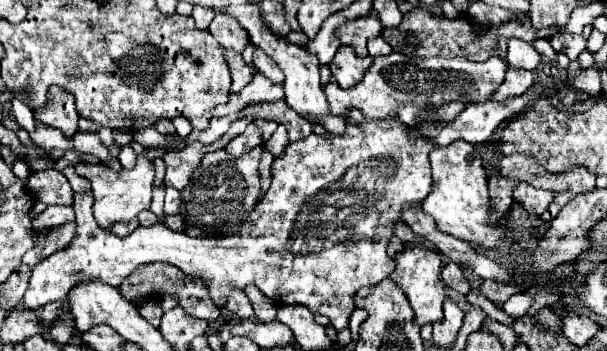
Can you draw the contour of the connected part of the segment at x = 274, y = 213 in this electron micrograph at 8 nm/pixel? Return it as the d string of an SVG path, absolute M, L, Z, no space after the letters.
M448 101L438 109L426 109L418 117L418 125L404 125L396 117L374 119L354 125L346 121L346 131L342 135L334 133L312 133L310 137L288 143L284 153L272 163L272 185L256 205L254 215L250 215L238 233L220 239L194 239L184 233L174 233L162 223L152 227L136 227L130 235L118 237L112 231L98 227L92 215L92 193L74 195L76 211L76 235L66 245L66 249L52 253L32 271L30 287L22 299L26 309L38 309L46 303L60 301L66 293L78 285L78 281L102 281L118 287L138 265L146 263L170 263L182 269L186 275L200 277L210 289L212 301L222 307L230 291L244 291L248 283L254 283L266 297L280 305L296 303L306 305L312 313L322 313L330 319L336 331L348 327L350 315L354 311L354 293L364 285L376 285L394 271L394 261L388 257L386 247L394 231L394 223L400 221L400 211L404 205L422 203L432 187L432 171L428 155L436 147L434 141L426 137L410 137L412 129L422 125L444 125L462 113L468 103Z

